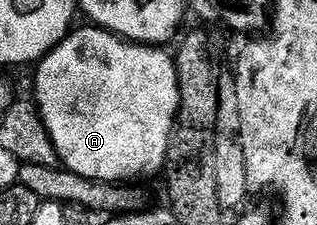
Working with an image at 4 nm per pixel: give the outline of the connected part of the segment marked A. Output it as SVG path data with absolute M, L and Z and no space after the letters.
M74 28L36 66L35 104L45 120L60 164L70 173L96 181L133 183L141 179L137 177L153 177L166 168L169 144L177 128L177 112L181 110L174 54L165 47L127 41L106 29L88 28Z

